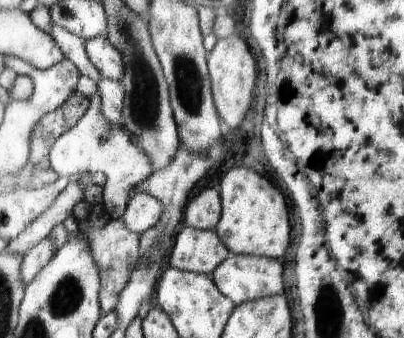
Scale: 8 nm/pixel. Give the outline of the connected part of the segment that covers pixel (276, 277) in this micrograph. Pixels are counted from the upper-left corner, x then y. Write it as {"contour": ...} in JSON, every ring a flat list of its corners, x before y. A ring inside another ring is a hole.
{"contour":[[229,252,228,257,210,275,218,291,229,297,234,305,242,305,248,301,254,301,262,297,274,297,285,293,282,284,282,260,234,254]]}

